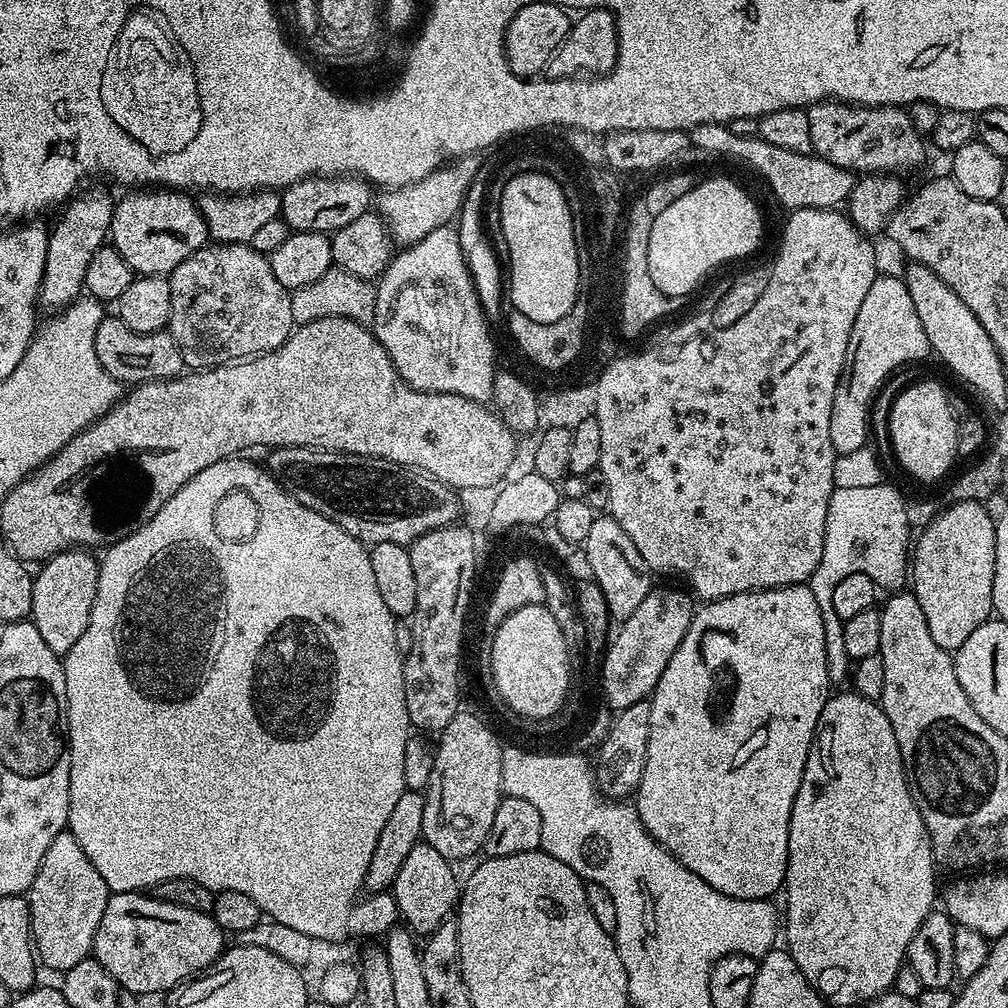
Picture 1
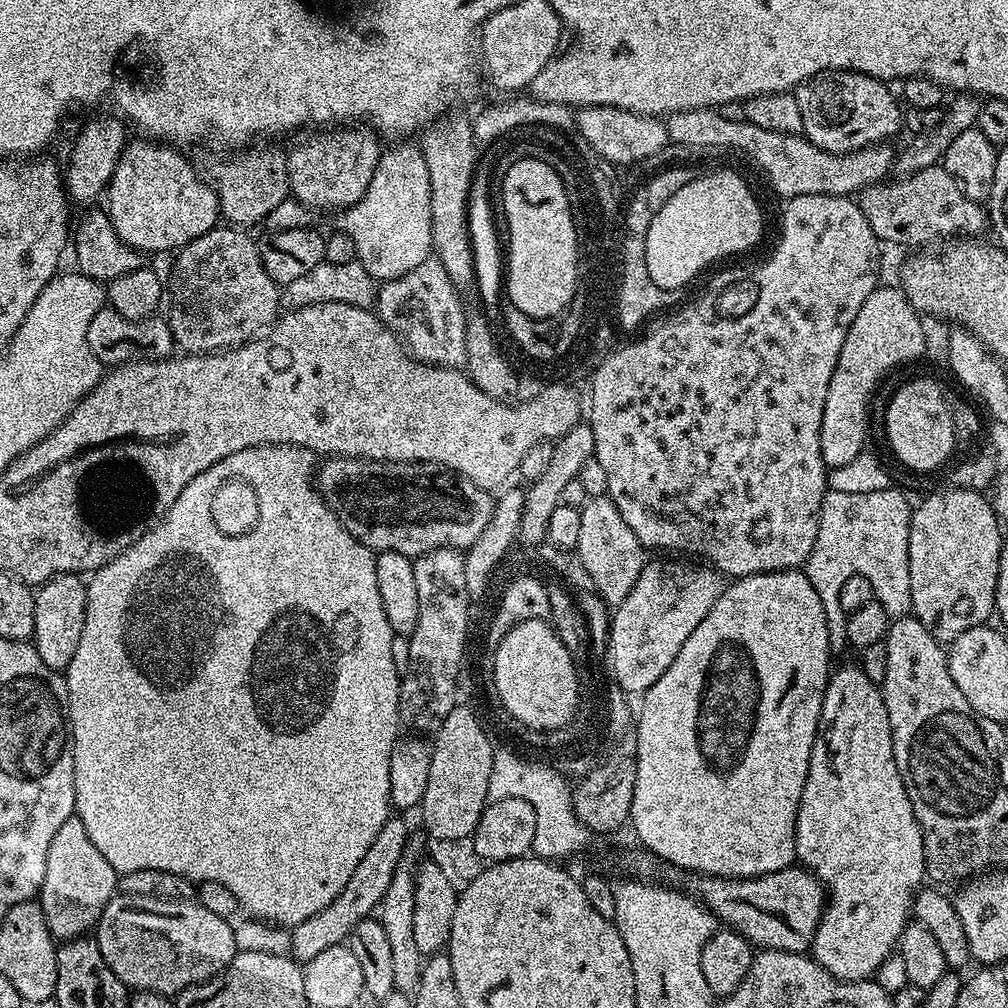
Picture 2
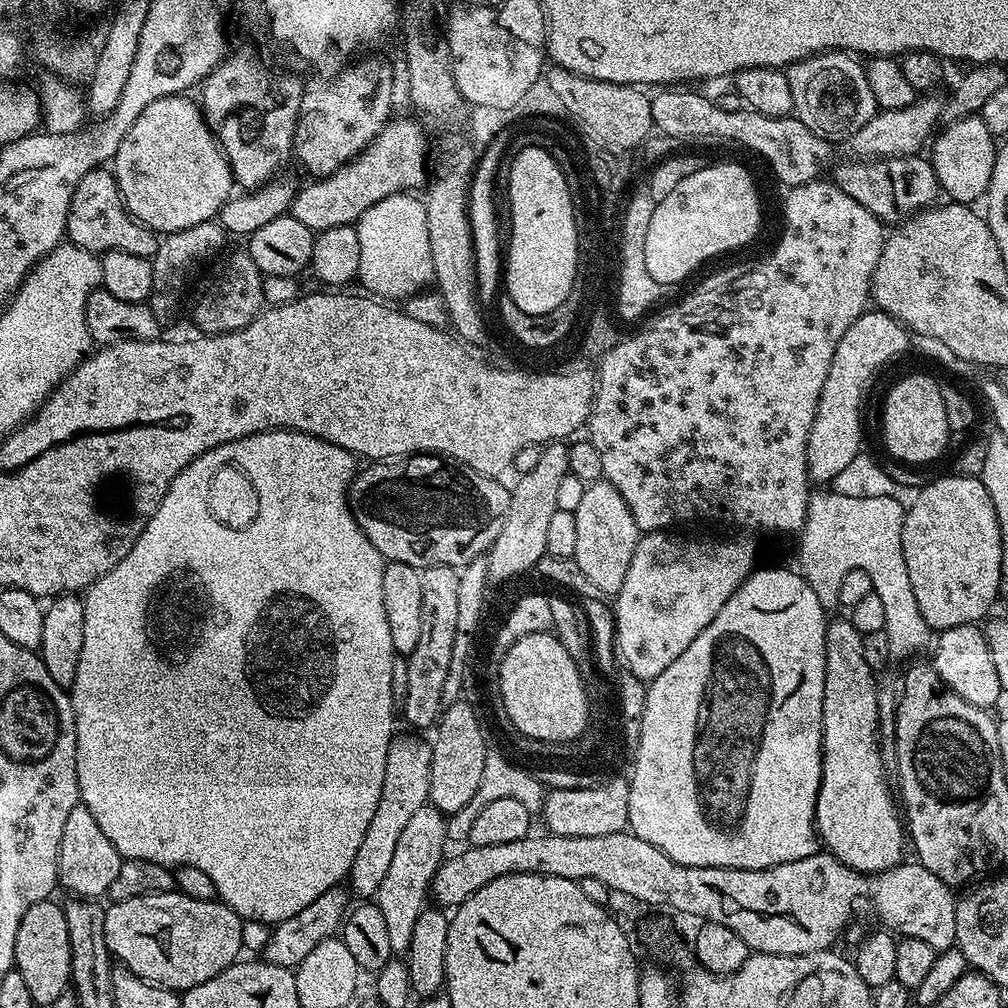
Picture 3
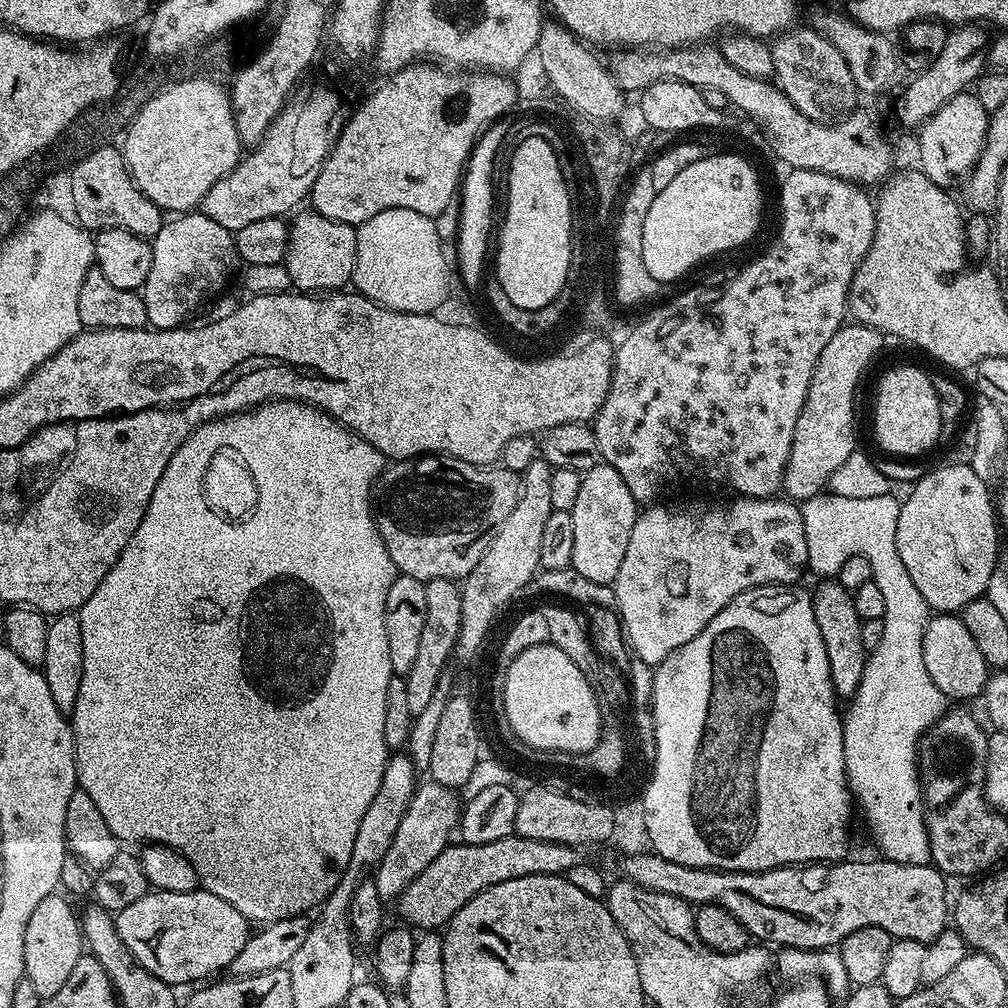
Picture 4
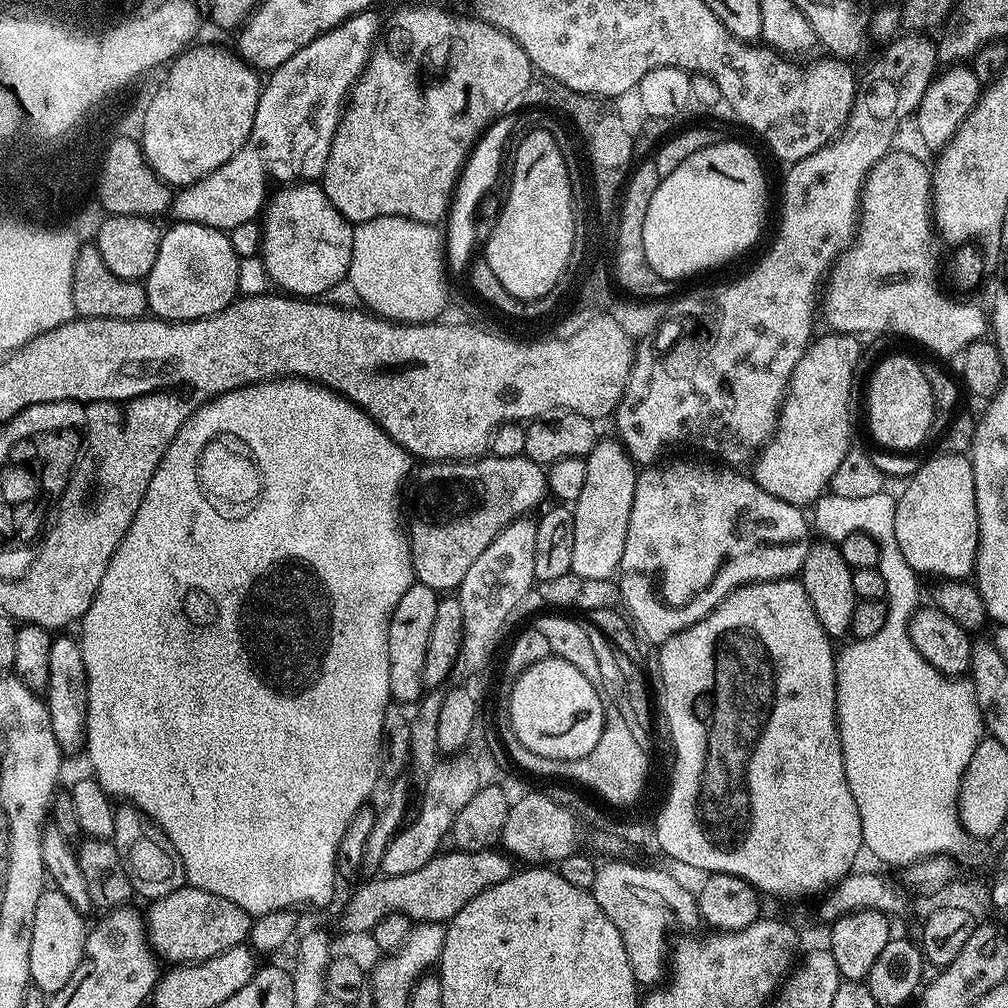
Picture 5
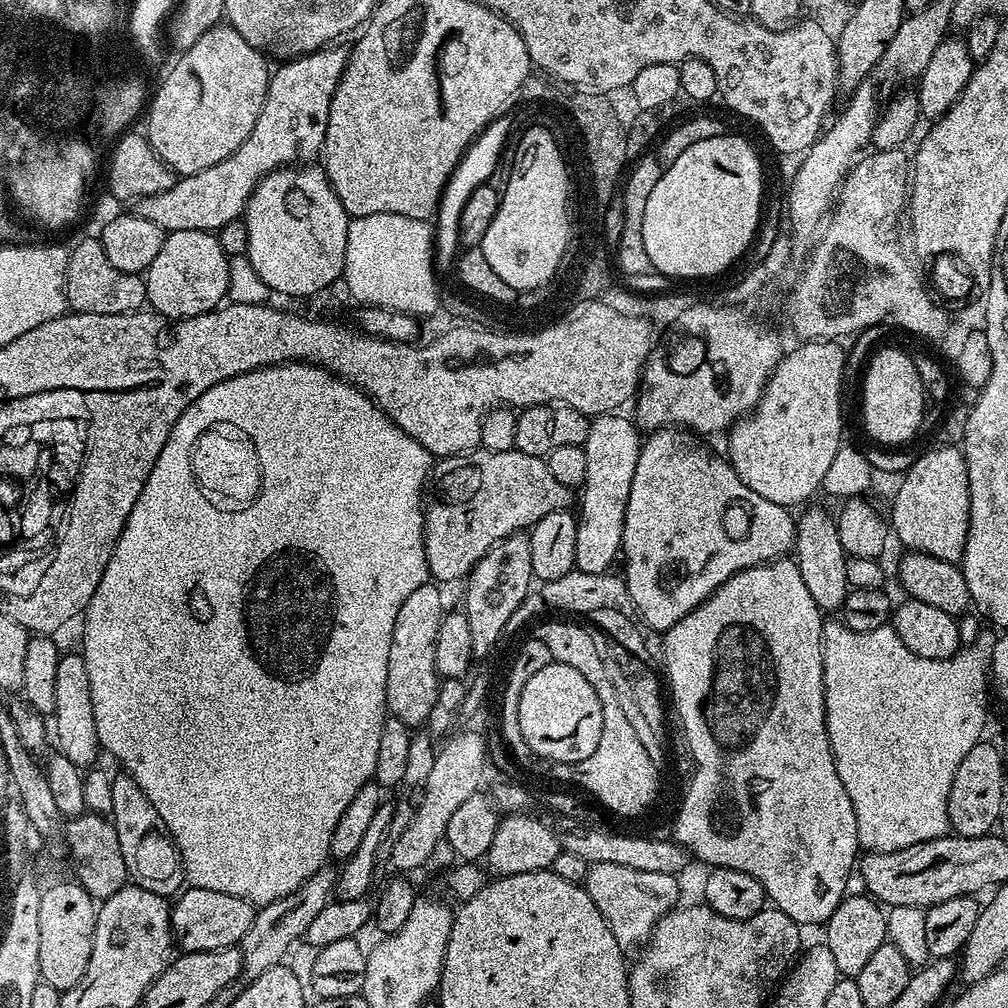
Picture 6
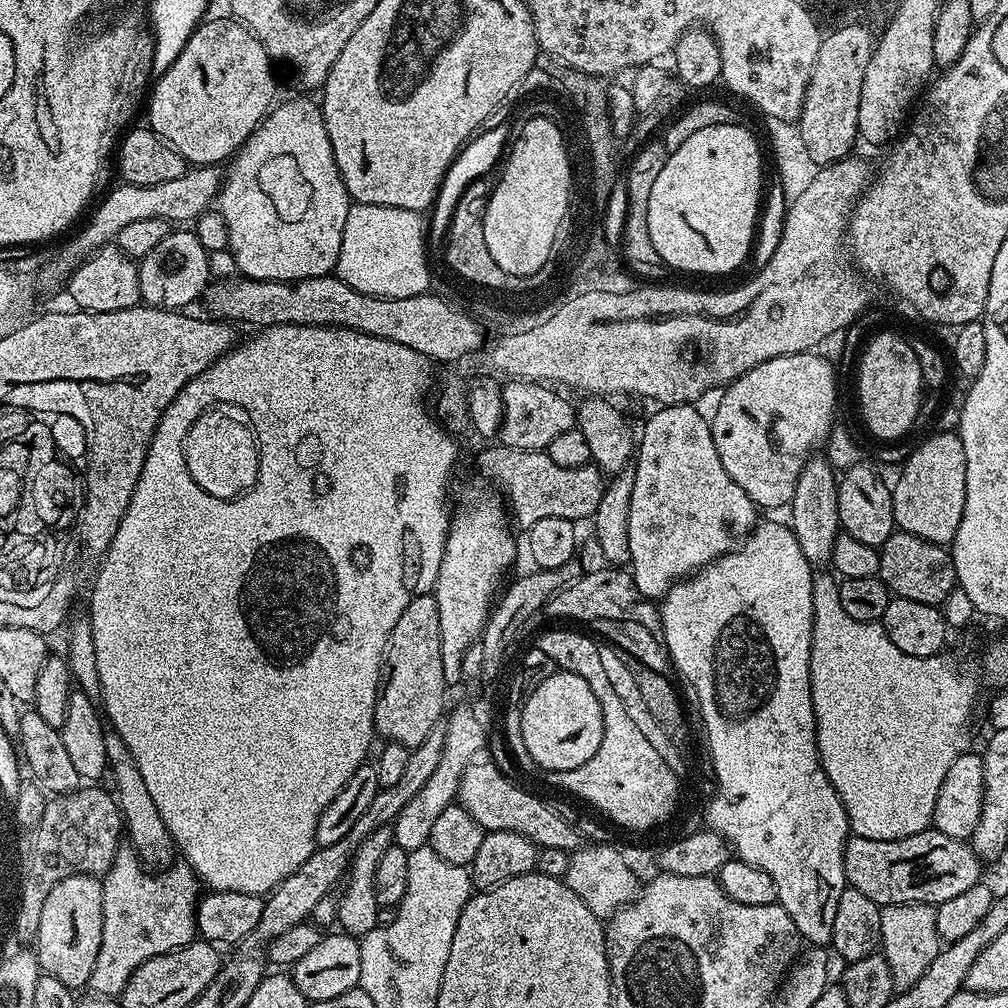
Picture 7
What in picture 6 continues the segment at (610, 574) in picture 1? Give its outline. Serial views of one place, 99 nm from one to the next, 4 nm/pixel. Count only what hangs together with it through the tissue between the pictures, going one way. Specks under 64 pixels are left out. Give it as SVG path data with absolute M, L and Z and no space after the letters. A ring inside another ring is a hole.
M620 415L591 417L582 445L586 454L586 478L578 496L576 568L590 574L609 571L615 560L617 563L624 542L626 502L630 500L630 482L634 482L634 466L638 466L642 436L629 417L628 421Z

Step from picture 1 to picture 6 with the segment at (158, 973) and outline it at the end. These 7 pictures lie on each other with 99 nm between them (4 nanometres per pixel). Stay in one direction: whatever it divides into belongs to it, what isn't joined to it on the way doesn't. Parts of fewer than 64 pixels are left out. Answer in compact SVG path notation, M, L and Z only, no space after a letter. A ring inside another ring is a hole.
M191 886L185 887L175 897L171 909L172 934L184 952L237 947L257 914L257 909L250 901L234 898L234 894L218 894L218 890L202 890Z

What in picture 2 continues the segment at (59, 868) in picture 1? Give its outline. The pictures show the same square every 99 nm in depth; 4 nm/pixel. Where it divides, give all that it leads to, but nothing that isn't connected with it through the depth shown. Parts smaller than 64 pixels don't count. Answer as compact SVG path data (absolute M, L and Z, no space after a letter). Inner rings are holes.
M73 815L62 822L62 826L54 833L50 841L50 850L46 850L46 874L42 878L42 886L38 893L38 903L42 914L46 914L46 922L53 940L63 942L74 940L77 936L91 933L100 920L102 910L111 902L118 892L118 873L106 858L98 851L98 846L90 842L90 834L86 834L86 826L82 826L79 816Z

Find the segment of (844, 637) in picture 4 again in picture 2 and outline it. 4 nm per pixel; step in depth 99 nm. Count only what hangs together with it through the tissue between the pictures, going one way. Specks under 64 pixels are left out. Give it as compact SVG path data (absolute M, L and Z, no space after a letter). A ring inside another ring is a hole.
M855 663L848 664L831 673L828 685L822 698L820 721L816 731L816 741L810 754L810 770L806 778L806 786L802 790L802 802L798 806L796 819L796 859L807 868L821 884L824 885L826 903L824 912L820 916L820 925L812 939L810 955L817 964L828 971L836 980L855 982L875 977L882 966L900 943L900 935L904 927L909 924L913 915L912 902L916 893L921 891L926 880L924 871L924 847L922 846L922 830L918 826L918 818L914 814L914 806L910 806L910 794L906 794L906 786L902 782L902 774L898 774L898 762L894 762L894 742L890 730L890 718L886 714L886 702L881 685L870 678L866 678L864 671Z

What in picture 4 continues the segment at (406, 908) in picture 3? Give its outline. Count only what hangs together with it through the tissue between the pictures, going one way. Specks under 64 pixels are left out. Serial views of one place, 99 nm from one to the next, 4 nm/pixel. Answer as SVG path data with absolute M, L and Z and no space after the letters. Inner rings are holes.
M429 779L427 783L421 783L412 795L410 806L398 825L398 834L394 834L394 842L390 842L390 850L386 850L382 862L374 869L376 889L385 898L400 897L402 890L406 890L406 886L410 886L410 882L414 882L414 878L418 878L418 874L422 874L422 870L448 847L449 831L460 823L461 797L436 780Z

